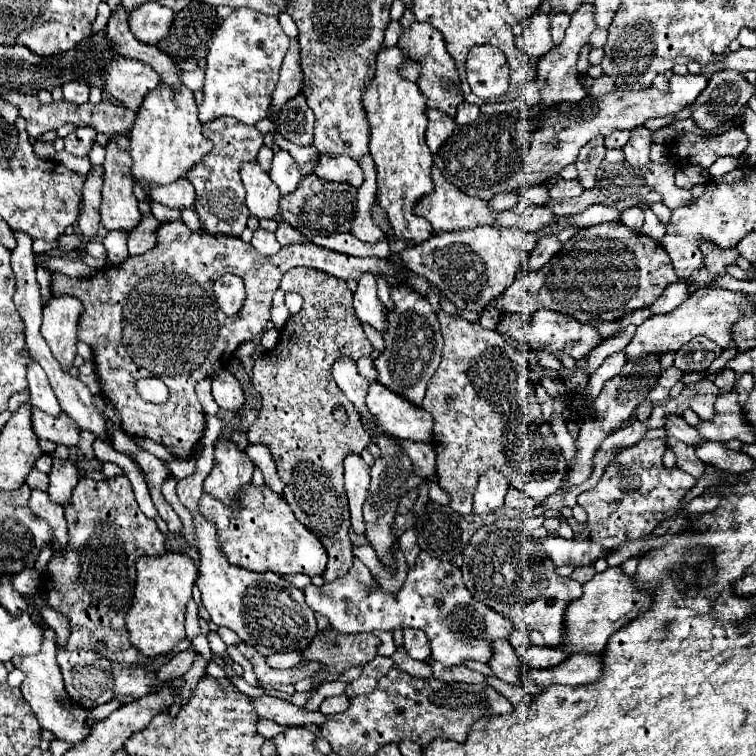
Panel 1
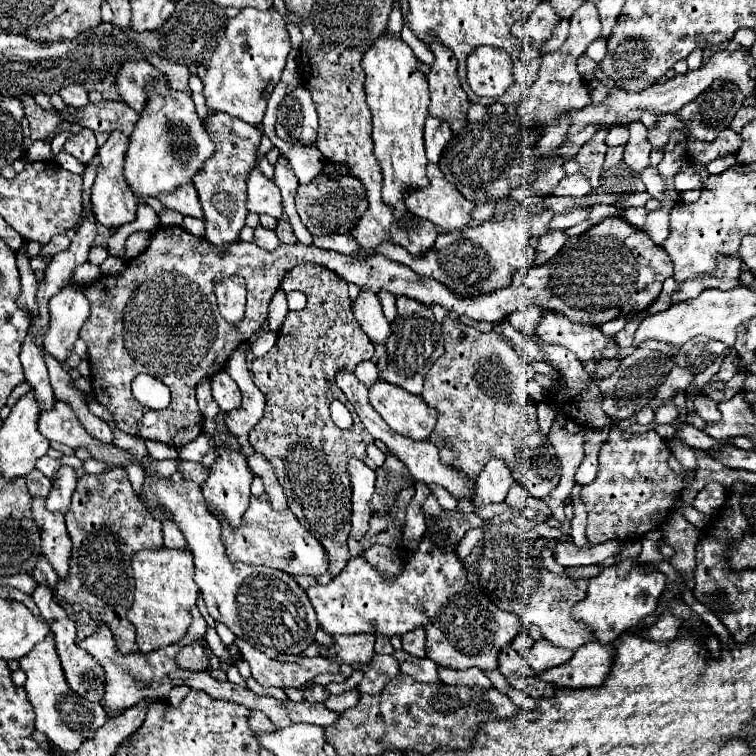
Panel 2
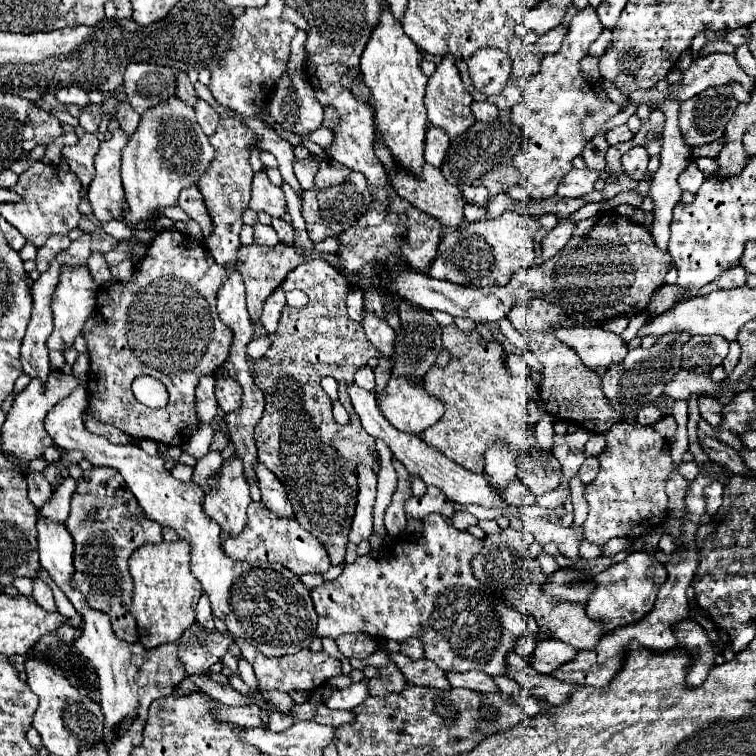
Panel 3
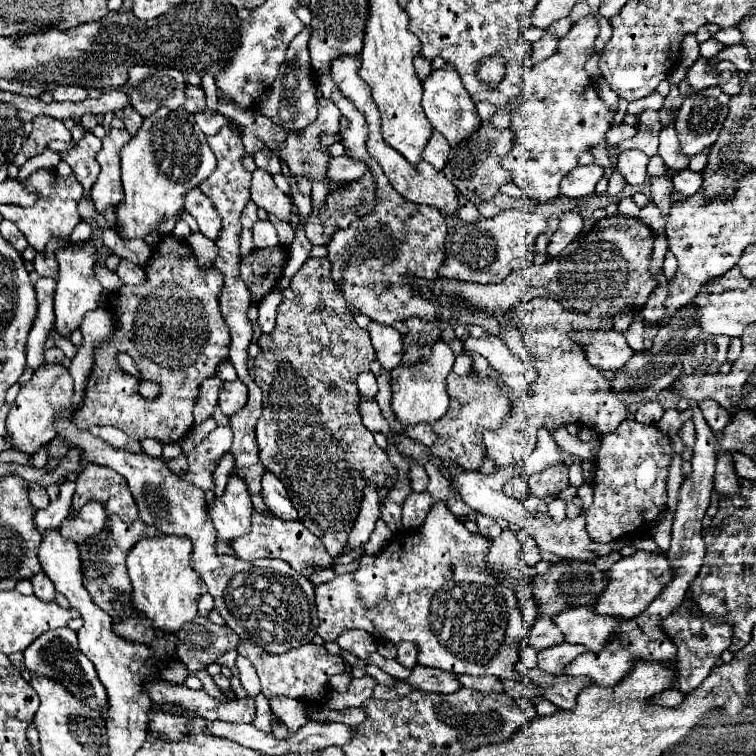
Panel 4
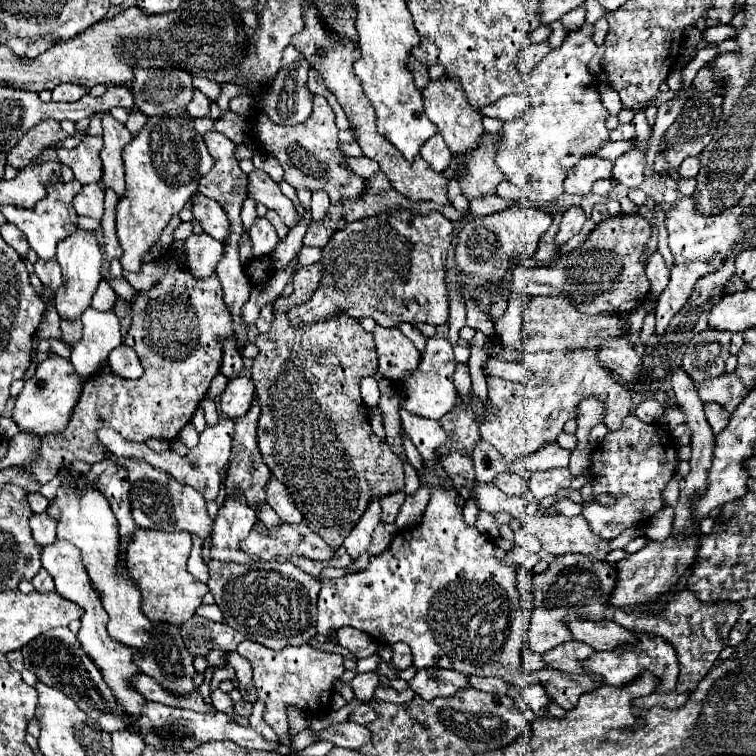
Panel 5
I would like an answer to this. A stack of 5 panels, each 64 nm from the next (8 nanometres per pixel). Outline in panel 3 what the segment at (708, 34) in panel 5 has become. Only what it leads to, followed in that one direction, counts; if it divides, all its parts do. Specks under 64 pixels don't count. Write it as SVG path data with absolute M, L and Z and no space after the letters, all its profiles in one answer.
M738 28L736 32L728 32L728 36L724 36L726 42L732 42L734 46L742 46L742 44L748 44L750 42L750 34L748 34L748 28Z

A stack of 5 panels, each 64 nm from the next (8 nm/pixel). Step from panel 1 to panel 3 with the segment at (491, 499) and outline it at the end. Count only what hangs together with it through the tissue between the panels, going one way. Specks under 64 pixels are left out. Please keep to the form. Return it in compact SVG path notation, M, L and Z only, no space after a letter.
M488 448L486 460L484 460L484 474L488 476L490 484L498 490L498 494L504 494L506 486L516 478L516 452L506 448Z

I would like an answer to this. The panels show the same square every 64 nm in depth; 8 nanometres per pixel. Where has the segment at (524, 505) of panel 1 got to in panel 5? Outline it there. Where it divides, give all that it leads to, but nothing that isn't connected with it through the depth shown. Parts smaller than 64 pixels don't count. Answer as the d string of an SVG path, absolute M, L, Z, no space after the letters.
M502 472L496 478L496 484L500 484L500 490L504 490L510 496L524 496L524 490L526 490L526 482L520 476L510 472Z

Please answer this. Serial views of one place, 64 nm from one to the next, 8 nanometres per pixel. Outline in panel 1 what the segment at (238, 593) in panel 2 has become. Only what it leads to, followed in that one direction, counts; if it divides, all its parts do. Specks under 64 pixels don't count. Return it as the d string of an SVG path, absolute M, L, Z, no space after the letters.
M216 416L206 418L206 432L202 436L204 448L196 464L200 468L196 468L194 474L178 482L180 502L190 510L196 524L196 538L200 546L198 588L202 592L202 602L210 614L210 620L216 626L226 626L234 630L242 642L246 642L248 646L254 646L262 656L270 656L276 652L304 650L316 634L316 620L314 620L314 612L304 602L302 590L294 588L290 582L282 580L278 574L272 574L272 572L256 574L256 572L248 572L244 568L232 566L218 548L218 536L216 536L214 524L204 520L198 512L198 500L204 492L202 484L214 464L214 440L218 438L222 428L224 428L224 422L220 418Z

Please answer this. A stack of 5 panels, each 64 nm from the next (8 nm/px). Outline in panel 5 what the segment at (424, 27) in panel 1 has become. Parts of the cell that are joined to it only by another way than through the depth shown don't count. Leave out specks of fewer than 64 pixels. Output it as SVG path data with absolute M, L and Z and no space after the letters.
M444 76L442 80L430 80L426 84L426 88L422 88L422 100L424 100L426 116L438 126L438 132L446 140L452 154L460 154L460 152L464 154L464 152L472 152L476 148L476 144L484 132L482 116L478 110L474 110L468 104L460 82L448 78L448 76Z

